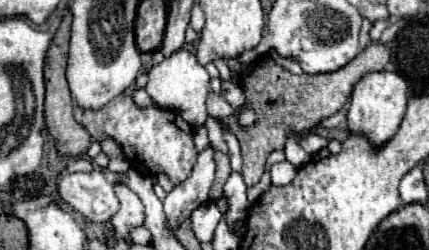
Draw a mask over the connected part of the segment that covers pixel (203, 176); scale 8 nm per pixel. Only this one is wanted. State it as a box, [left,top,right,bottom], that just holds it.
[163,147,215,229]

